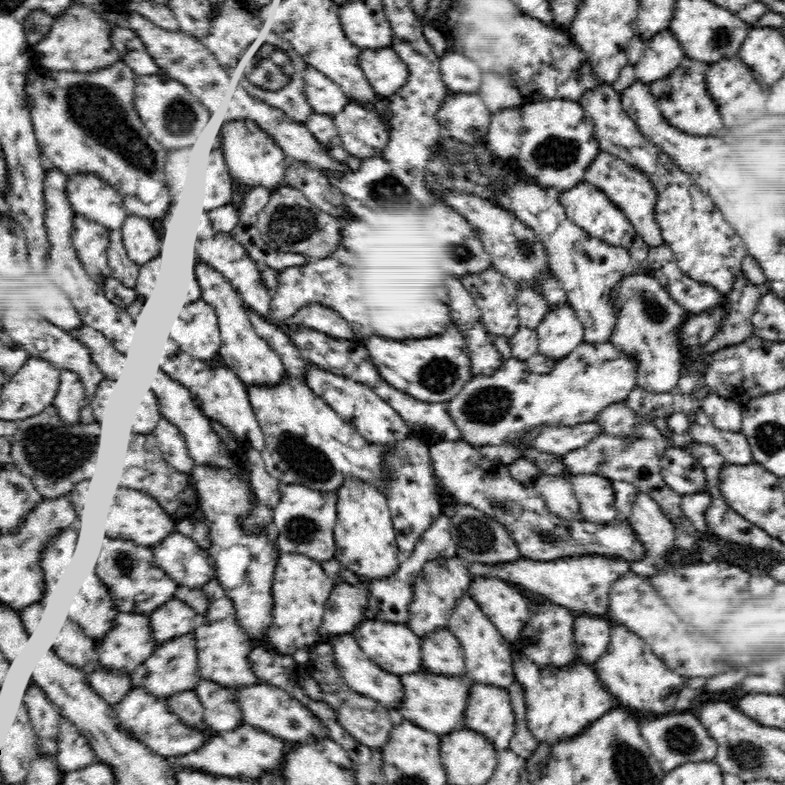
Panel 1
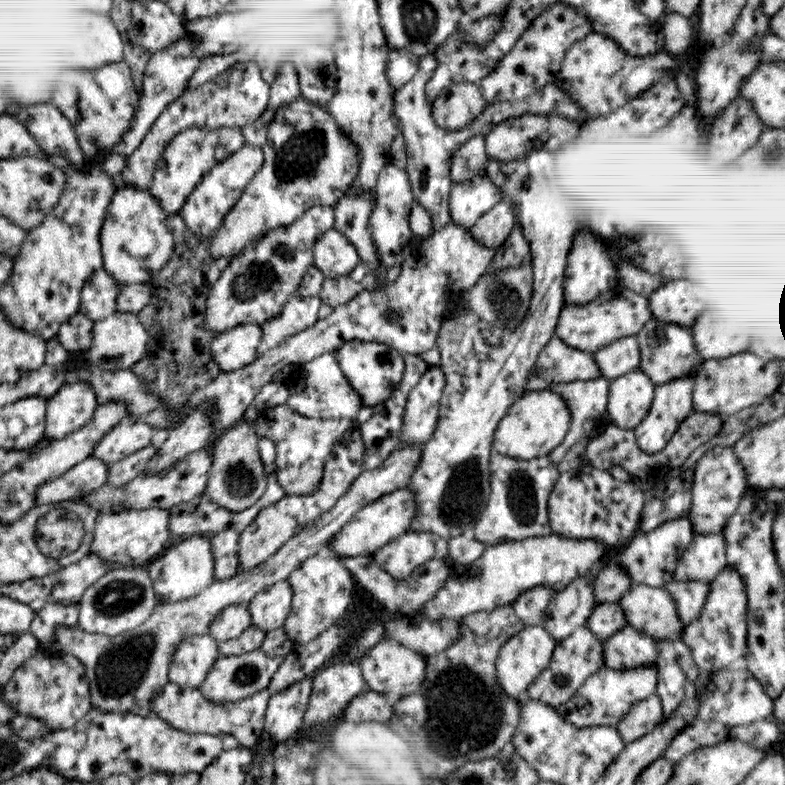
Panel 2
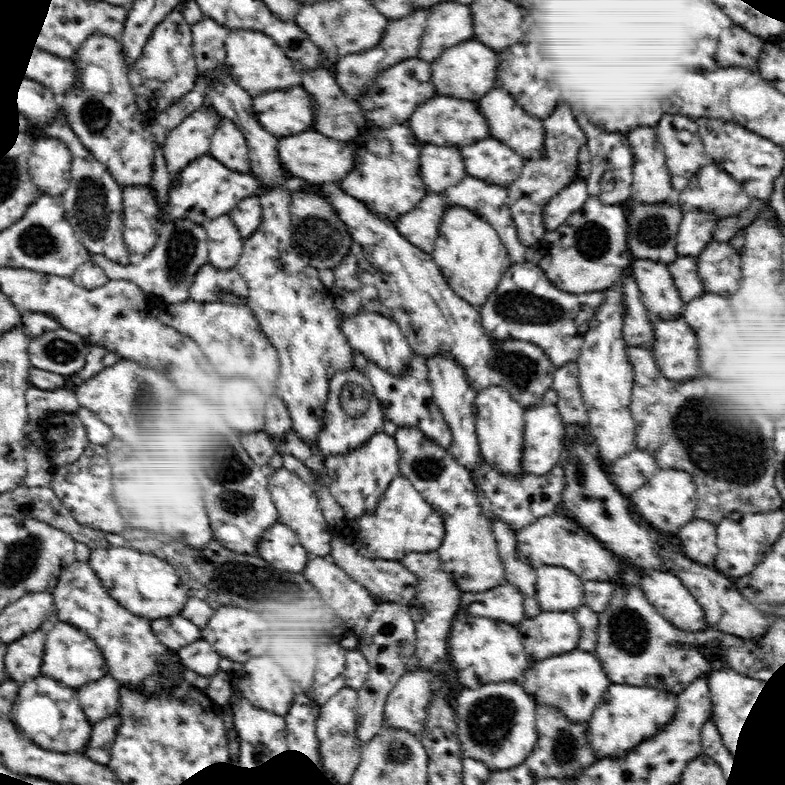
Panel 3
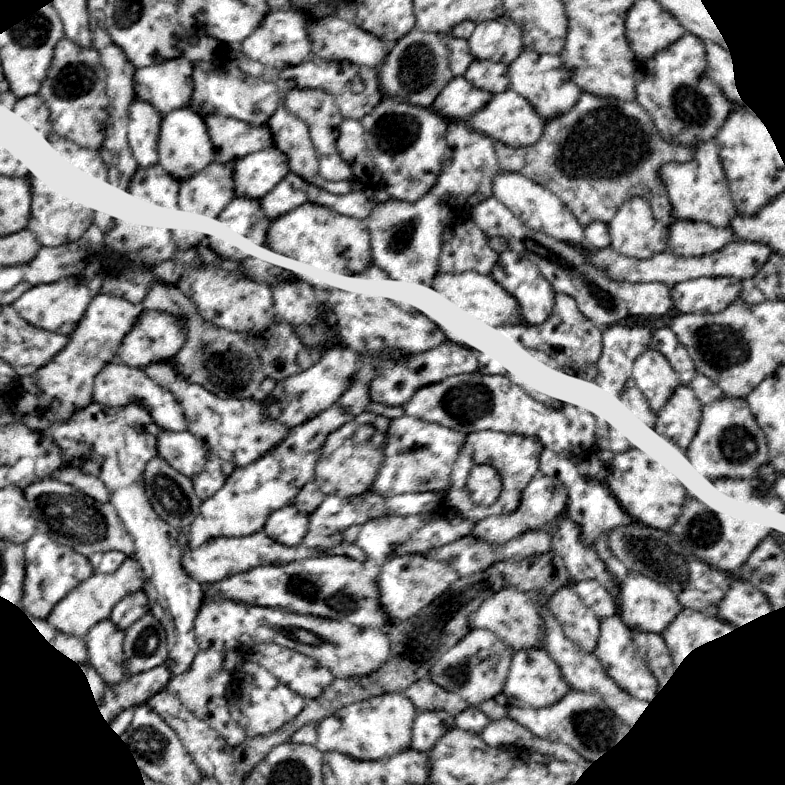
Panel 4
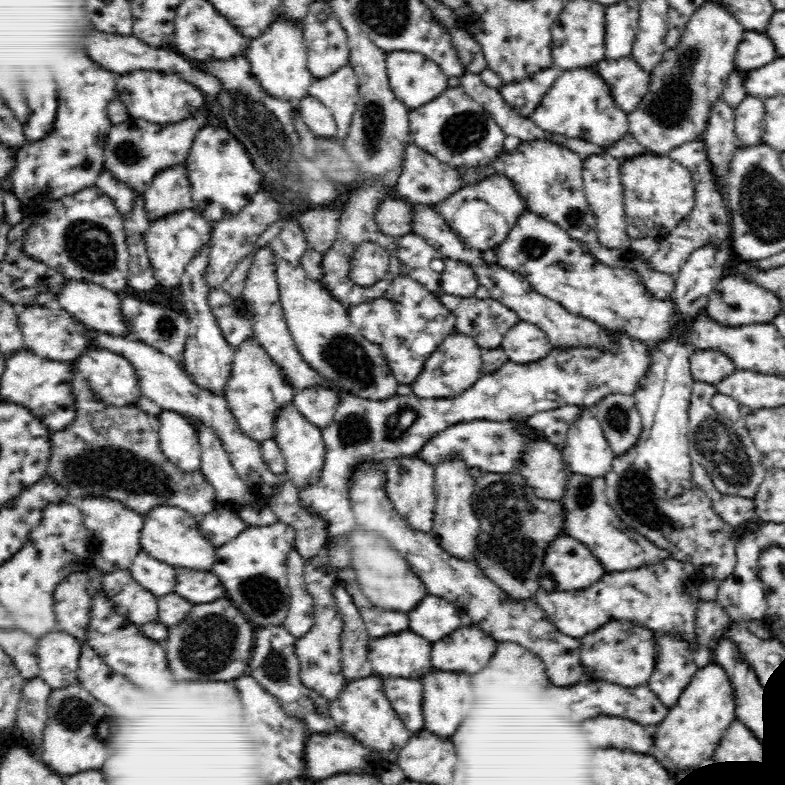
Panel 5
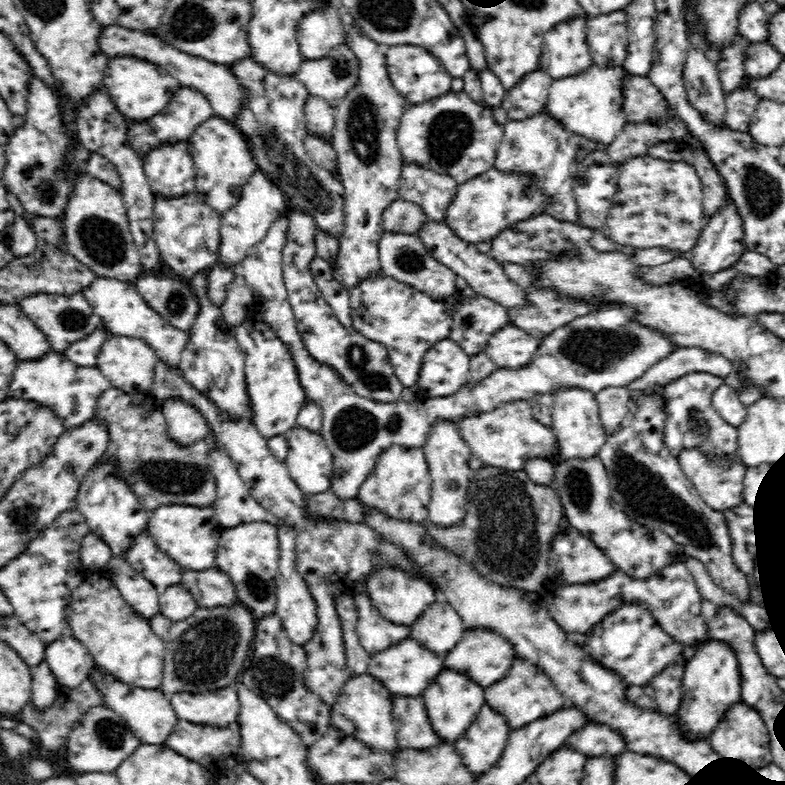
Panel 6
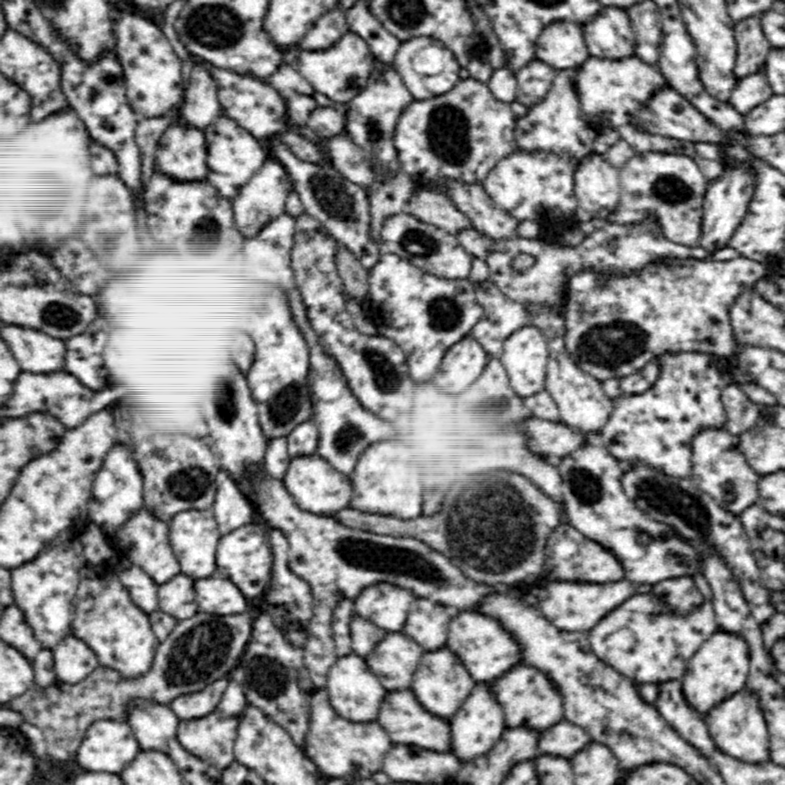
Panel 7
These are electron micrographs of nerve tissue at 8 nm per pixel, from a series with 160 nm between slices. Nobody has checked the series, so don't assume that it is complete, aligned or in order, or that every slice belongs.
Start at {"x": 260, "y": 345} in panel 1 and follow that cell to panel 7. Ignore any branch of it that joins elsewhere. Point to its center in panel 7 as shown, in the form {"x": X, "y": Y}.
{"x": 312, "y": 483}

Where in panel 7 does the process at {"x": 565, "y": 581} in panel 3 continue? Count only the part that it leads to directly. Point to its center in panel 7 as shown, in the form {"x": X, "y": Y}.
{"x": 193, "y": 221}

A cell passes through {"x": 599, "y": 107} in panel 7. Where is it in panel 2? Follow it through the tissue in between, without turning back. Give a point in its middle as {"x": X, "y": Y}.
{"x": 136, "y": 240}

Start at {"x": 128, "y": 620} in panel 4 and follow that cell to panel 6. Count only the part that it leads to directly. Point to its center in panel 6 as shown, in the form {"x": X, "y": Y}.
{"x": 685, "y": 360}

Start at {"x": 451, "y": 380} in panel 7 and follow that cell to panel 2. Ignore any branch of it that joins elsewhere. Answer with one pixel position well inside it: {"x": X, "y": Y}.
{"x": 374, "y": 368}

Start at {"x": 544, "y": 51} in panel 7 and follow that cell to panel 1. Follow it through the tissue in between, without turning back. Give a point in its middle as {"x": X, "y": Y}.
{"x": 605, "y": 24}

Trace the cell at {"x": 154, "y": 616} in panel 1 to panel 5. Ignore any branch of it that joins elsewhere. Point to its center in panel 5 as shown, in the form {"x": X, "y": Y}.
{"x": 157, "y": 578}

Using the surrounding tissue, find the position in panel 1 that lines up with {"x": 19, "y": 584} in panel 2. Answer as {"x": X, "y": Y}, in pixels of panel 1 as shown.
{"x": 200, "y": 15}

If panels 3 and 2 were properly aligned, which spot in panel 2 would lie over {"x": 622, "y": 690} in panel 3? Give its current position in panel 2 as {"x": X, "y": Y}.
{"x": 190, "y": 693}

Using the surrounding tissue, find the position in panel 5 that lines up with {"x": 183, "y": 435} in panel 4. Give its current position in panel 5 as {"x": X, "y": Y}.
{"x": 580, "y": 474}

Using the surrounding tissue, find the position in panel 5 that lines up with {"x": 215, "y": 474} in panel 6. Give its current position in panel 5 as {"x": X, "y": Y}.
{"x": 214, "y": 479}

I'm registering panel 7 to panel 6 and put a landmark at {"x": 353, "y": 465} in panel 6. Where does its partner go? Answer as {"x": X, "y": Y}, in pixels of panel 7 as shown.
{"x": 343, "y": 475}

